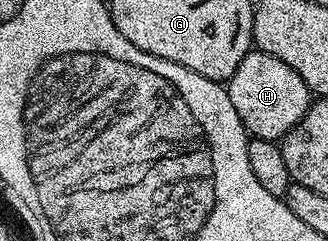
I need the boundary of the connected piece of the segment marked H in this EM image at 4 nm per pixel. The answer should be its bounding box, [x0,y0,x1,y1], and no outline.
[226,51,310,141]

